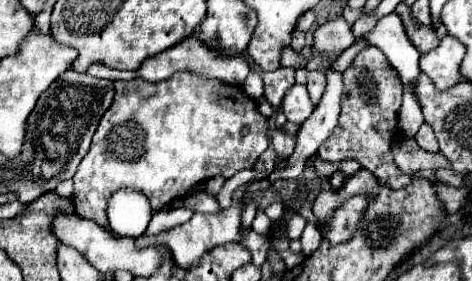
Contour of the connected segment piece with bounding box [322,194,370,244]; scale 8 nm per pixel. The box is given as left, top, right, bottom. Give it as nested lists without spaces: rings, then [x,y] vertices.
[[[356,194],[354,198],[348,198],[346,204],[342,204],[332,220],[324,224],[324,238],[332,244],[348,242],[354,236],[354,230],[358,230],[358,222],[362,218],[362,212],[368,206],[368,200],[364,194]]]

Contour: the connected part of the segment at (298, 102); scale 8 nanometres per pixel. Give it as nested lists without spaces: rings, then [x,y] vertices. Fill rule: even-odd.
[[[294,84],[282,98],[282,112],[290,122],[302,124],[312,114],[312,110],[314,106],[304,84]]]

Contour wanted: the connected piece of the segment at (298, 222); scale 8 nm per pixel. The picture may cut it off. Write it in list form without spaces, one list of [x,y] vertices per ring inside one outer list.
[[[294,214],[290,220],[288,220],[288,238],[290,240],[298,240],[302,230],[306,226],[306,220],[300,216],[300,214]]]

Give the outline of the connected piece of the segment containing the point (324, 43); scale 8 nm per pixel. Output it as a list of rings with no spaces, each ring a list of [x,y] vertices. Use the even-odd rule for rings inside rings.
[[[338,16],[330,22],[326,22],[324,26],[320,26],[314,34],[314,50],[312,54],[318,52],[326,52],[326,54],[342,54],[348,46],[352,46],[359,38],[352,34],[348,22],[344,20],[344,16]]]

